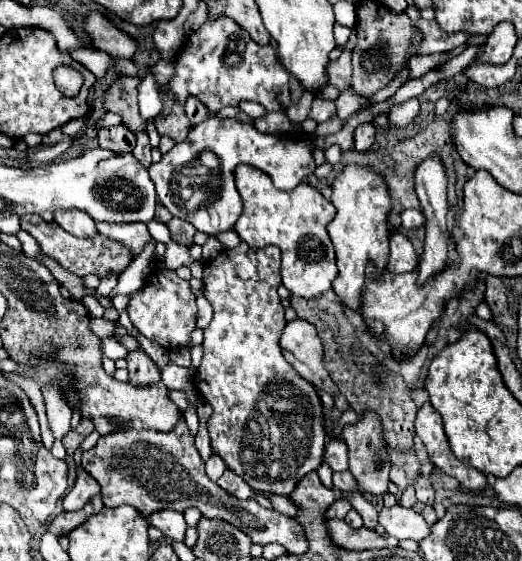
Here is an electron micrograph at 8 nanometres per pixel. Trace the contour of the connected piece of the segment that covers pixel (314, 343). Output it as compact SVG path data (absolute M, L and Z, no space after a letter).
M294 319L286 323L286 329L280 337L280 347L286 357L286 361L310 383L314 383L316 389L322 389L326 393L335 396L340 390L330 379L324 363L324 347L316 333L316 329L302 321Z

